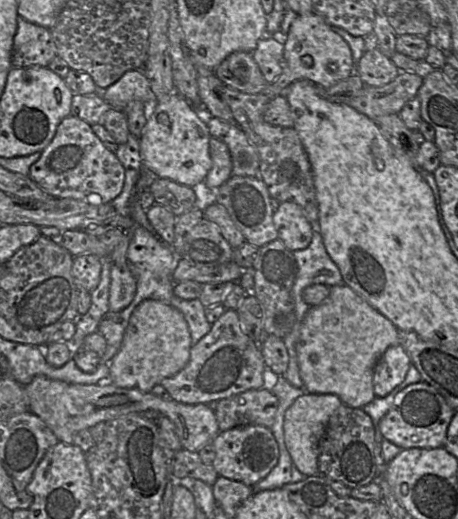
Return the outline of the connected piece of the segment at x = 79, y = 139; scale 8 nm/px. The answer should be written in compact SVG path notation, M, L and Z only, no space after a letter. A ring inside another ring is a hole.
M69 115L60 122L49 145L31 165L28 176L52 197L106 204L121 193L125 170L115 153L107 149L93 132L91 125Z

